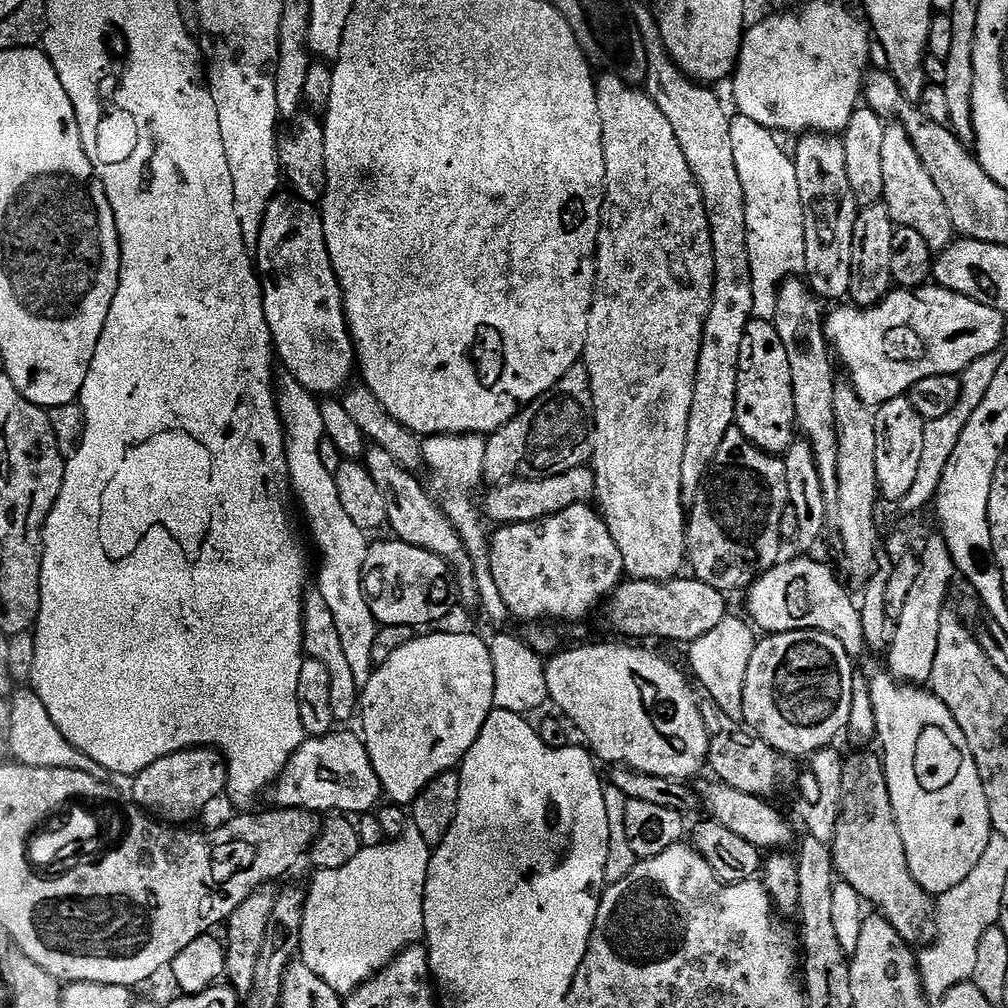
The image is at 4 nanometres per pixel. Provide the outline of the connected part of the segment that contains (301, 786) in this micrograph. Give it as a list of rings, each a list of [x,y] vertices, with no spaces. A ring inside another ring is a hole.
[[[333,730],[326,736],[305,739],[304,744],[298,746],[298,750],[276,780],[270,795],[276,799],[273,801],[277,808],[304,808],[317,814],[363,814],[371,813],[381,803],[379,800],[382,800],[382,789],[363,739],[357,733],[355,736],[352,732]]]

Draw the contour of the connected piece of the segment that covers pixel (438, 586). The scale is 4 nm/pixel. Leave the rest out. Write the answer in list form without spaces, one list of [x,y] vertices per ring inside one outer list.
[[[404,540],[373,543],[364,563],[364,597],[381,625],[421,626],[440,620],[454,600],[454,577],[441,556]]]

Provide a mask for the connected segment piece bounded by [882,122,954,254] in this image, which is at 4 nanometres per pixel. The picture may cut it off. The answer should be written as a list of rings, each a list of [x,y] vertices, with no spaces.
[[[899,122],[889,123],[882,134],[882,178],[882,203],[888,208],[893,225],[918,230],[918,234],[922,234],[926,246],[930,246],[933,253],[943,252],[954,239],[954,229],[950,214],[946,210],[946,202],[942,202],[942,194],[938,194],[934,178],[926,174],[926,166],[922,166],[922,158],[918,158],[918,152],[910,142],[910,134],[906,134]]]

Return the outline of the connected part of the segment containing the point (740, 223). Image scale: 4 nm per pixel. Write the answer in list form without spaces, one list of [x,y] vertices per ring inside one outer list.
[[[635,9],[634,19],[644,37],[648,78],[646,91],[649,98],[666,114],[666,122],[686,154],[686,162],[696,176],[696,184],[706,206],[710,222],[710,238],[714,246],[714,288],[708,317],[698,354],[698,370],[694,378],[693,398],[690,402],[690,422],[686,426],[686,450],[682,454],[682,480],[685,494],[695,494],[704,481],[709,464],[722,446],[722,438],[736,423],[736,387],[738,386],[738,354],[742,350],[742,334],[753,319],[754,290],[750,278],[750,258],[746,242],[746,202],[742,182],[734,166],[734,146],[730,146],[730,112],[712,93],[711,87],[686,76],[664,49],[657,31],[653,9]]]

